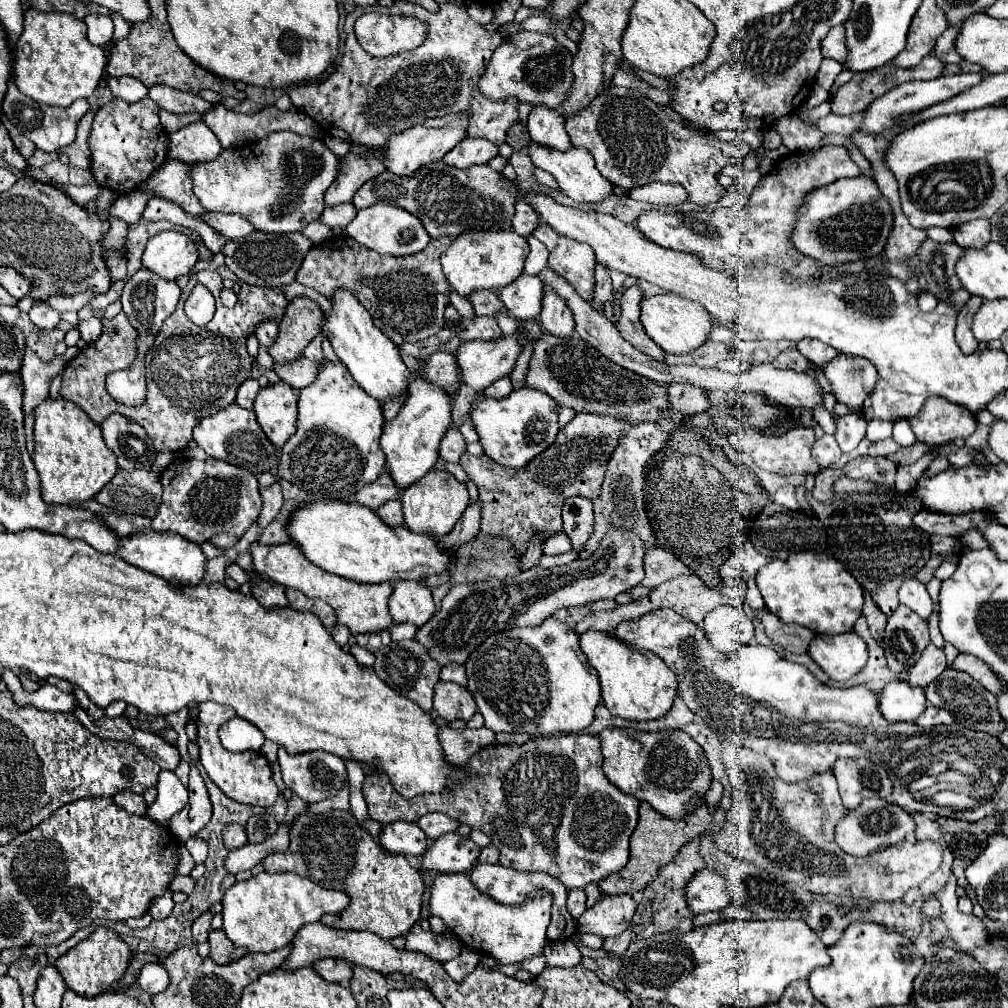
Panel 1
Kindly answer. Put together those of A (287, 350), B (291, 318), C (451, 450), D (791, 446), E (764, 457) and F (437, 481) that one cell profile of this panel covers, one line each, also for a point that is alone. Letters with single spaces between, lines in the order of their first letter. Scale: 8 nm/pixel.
A B
C
D E
F

